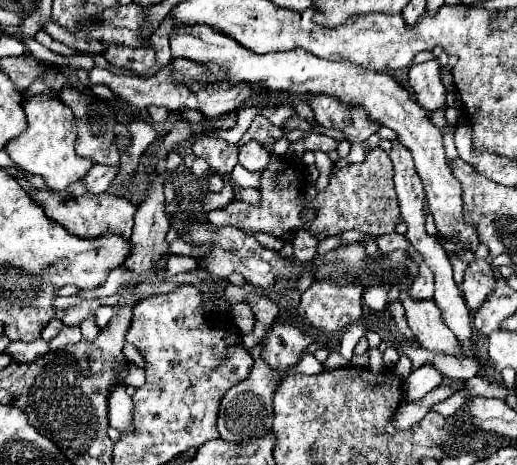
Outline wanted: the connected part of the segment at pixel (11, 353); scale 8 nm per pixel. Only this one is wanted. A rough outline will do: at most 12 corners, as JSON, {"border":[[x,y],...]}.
{"border":[[43,338],[11,342],[5,354],[13,362],[31,362],[51,352]]}

